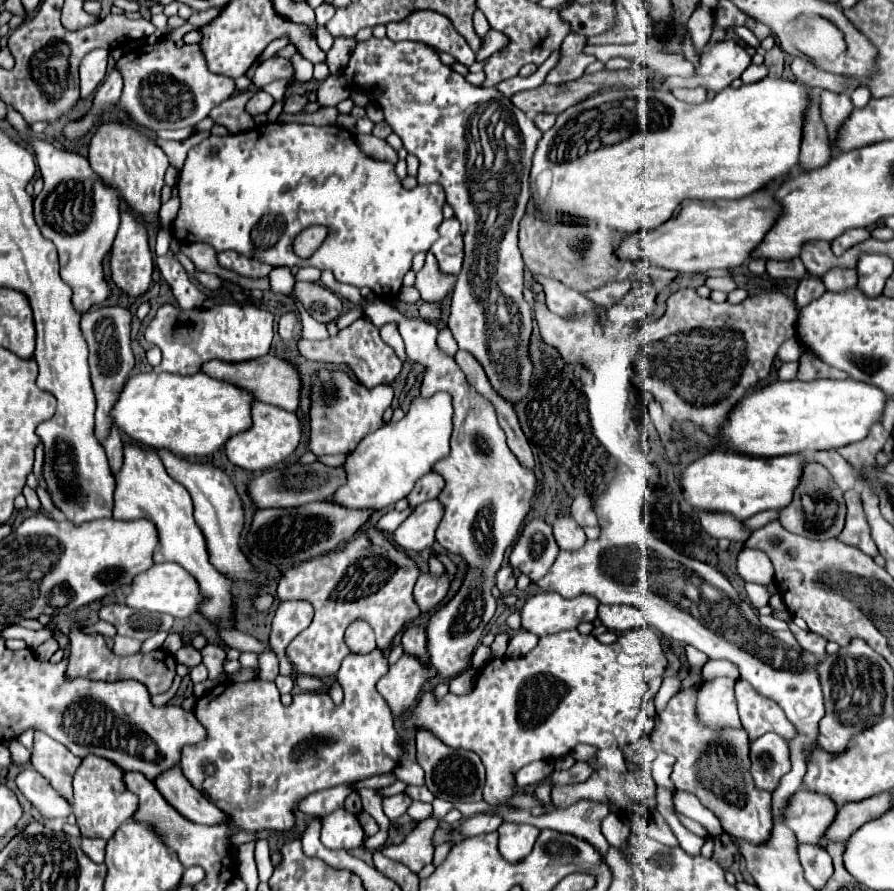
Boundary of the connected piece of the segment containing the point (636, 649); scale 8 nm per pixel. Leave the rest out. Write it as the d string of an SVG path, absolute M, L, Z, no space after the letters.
M647 626L623 632L613 644L601 644L595 636L583 636L577 630L557 632L553 636L539 638L539 644L521 658L493 658L493 662L489 662L477 676L477 686L465 696L447 694L441 702L435 702L433 692L425 692L419 700L415 716L407 720L407 726L425 726L447 746L475 752L483 760L487 778L491 778L491 798L485 798L485 802L507 804L505 800L517 792L513 774L521 766L533 760L561 758L577 744L591 744L595 748L617 744L625 736L619 732L629 728L613 726L613 722L635 720L643 708L649 682L663 676L665 668L667 658L661 650L659 636Z

